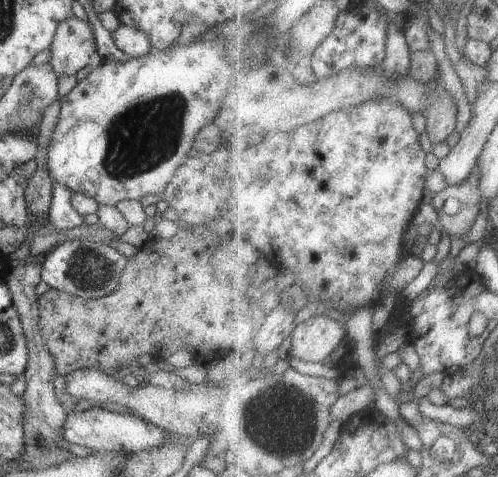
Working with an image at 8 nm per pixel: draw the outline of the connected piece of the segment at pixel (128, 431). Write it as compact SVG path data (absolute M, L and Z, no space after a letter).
M95 405L86 411L75 411L67 414L63 428L64 438L69 444L79 444L94 451L124 451L141 453L161 447L167 440L167 432L152 423L142 420L132 413L110 412Z

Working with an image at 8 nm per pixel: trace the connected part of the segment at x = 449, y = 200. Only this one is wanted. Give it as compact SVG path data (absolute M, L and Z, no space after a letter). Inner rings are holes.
M480 165L461 185L452 185L436 194L431 204L440 214L444 232L450 234L451 238L462 238L481 212L482 197Z

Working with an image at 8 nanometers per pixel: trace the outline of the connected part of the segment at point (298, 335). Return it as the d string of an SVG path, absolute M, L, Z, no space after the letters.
M327 315L310 317L298 324L292 334L291 357L312 362L326 360L348 337L346 328Z

